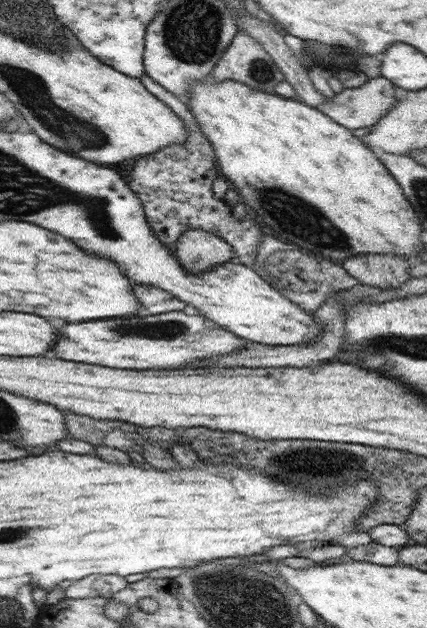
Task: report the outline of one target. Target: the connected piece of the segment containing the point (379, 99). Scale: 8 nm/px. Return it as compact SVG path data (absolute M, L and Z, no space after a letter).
M380 75L367 80L364 86L360 88L345 88L343 92L339 92L334 98L327 99L327 101L323 101L323 103L315 107L327 114L337 124L345 126L351 132L360 133L372 127L381 117L385 117L385 113L389 113L389 109L397 105L401 93L397 86L393 85L390 80L387 80L387 77Z

